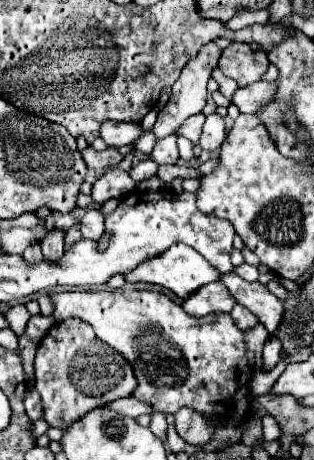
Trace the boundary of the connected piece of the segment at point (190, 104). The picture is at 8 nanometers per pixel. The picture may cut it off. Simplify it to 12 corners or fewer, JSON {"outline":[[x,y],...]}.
{"outline":[[208,42],[184,66],[158,112],[156,140],[202,112],[220,50]]}

